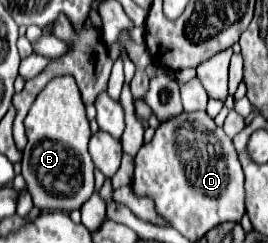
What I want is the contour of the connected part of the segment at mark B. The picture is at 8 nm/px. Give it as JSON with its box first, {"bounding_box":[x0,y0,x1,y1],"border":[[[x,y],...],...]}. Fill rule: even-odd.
{"bounding_box":[22,78,94,210],"border":[[[52,78],[30,106],[24,126],[28,144],[22,158],[22,176],[34,204],[44,210],[78,210],[94,194],[94,164],[88,154],[92,134],[86,108],[74,78]]]}

